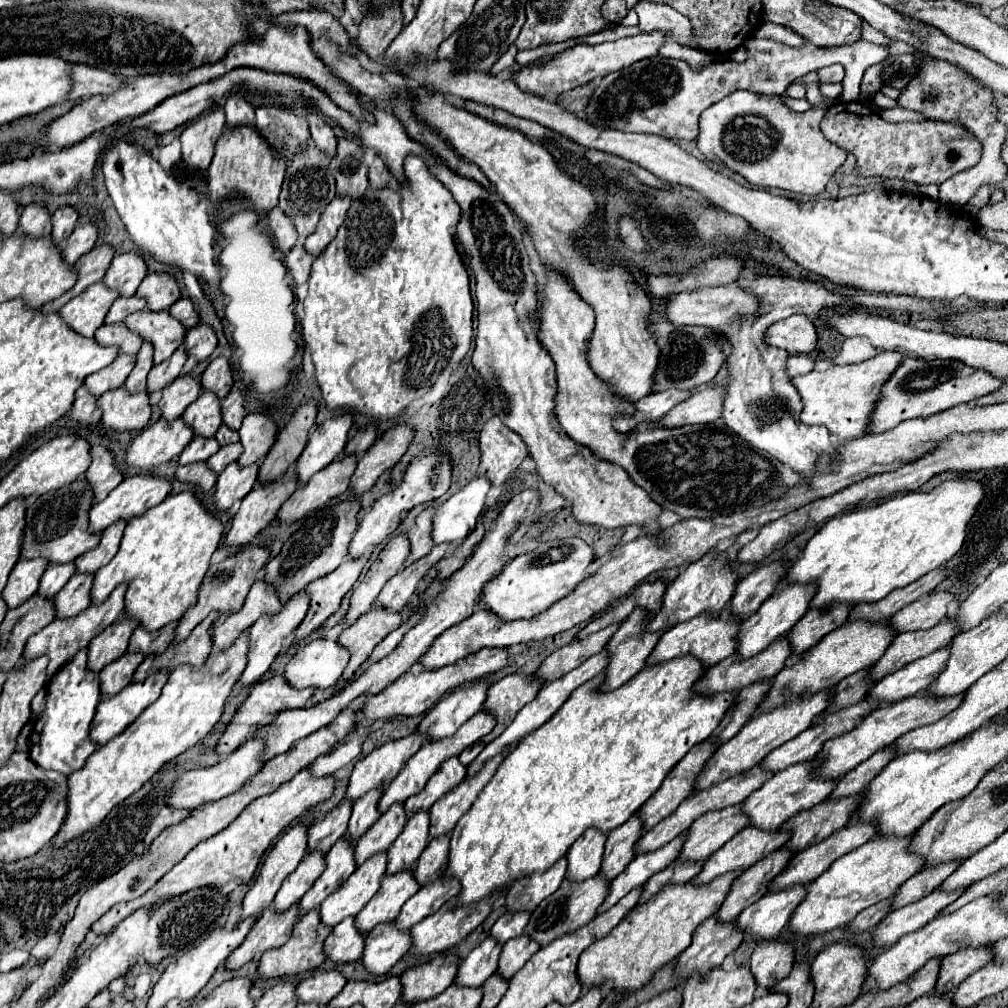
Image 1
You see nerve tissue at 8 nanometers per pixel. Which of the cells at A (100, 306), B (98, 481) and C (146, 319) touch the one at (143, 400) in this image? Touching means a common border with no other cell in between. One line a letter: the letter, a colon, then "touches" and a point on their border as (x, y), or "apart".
A: apart
B: apart
C: apart

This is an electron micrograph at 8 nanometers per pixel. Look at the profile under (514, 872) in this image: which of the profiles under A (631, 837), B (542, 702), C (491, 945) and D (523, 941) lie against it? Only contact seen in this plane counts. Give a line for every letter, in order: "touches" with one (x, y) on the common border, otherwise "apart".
A: touches (622, 823)
B: touches (558, 709)
C: apart
D: apart

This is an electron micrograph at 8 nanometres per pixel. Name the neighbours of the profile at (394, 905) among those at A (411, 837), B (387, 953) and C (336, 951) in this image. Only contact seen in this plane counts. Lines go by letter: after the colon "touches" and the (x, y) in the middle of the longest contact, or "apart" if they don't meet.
A: touches (398, 871)
B: touches (377, 924)
C: touches (358, 927)

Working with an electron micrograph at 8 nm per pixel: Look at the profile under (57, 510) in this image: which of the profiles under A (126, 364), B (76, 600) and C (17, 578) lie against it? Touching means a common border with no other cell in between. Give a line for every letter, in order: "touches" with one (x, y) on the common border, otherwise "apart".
A: apart
B: touches (64, 585)
C: touches (45, 568)

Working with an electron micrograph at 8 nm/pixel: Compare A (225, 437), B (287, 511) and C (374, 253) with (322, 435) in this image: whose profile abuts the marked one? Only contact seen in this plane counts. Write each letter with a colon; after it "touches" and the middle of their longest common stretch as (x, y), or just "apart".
A: apart
B: touches (321, 469)
C: touches (348, 409)

